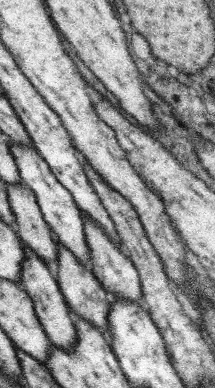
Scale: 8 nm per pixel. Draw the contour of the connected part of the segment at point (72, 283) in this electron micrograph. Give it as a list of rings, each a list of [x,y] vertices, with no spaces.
[[[54,235],[54,240],[57,243],[58,257],[53,272],[56,275],[56,280],[67,305],[74,315],[78,315],[86,321],[92,322],[95,328],[102,331],[104,333],[103,336],[111,345],[111,337],[109,336],[109,331],[107,331],[107,315],[112,305],[112,300],[110,300],[111,297],[108,291],[97,280],[91,269],[89,270],[87,267],[79,264],[78,258],[62,242],[56,239],[56,235]]]

